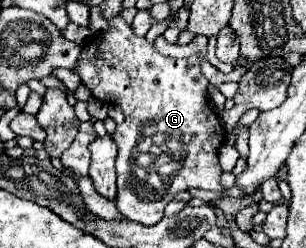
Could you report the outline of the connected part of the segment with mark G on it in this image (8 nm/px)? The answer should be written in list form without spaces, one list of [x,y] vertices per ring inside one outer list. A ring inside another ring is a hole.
[[[112,17],[108,19],[108,31],[94,35],[84,45],[74,73],[80,75],[82,85],[86,85],[96,99],[120,105],[124,111],[126,119],[112,135],[118,145],[116,207],[124,217],[142,225],[152,225],[160,221],[164,207],[178,191],[186,191],[190,187],[222,191],[222,167],[218,163],[218,147],[222,145],[222,139],[218,137],[216,143],[210,143],[208,131],[224,127],[208,105],[208,79],[200,71],[198,57],[162,57],[152,51],[152,43],[148,43],[146,37],[136,37],[122,17]],[[140,137],[150,137],[152,147],[160,147],[160,153],[166,155],[164,165],[146,169],[136,161],[140,155]],[[142,169],[144,183],[140,183]]]

